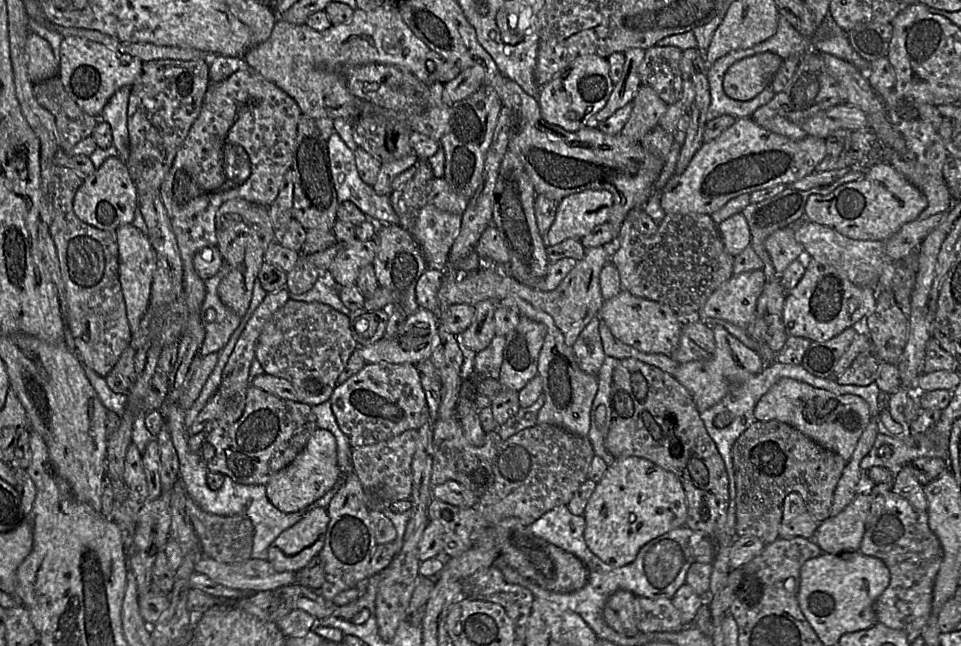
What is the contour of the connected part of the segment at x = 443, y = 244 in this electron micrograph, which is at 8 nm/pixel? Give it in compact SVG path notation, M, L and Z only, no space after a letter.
M426 205L418 213L410 233L417 240L429 269L444 271L450 248L461 227L462 214Z

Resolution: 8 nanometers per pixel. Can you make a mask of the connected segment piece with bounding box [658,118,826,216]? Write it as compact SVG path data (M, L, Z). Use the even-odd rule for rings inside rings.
M739 118L710 142L702 144L683 173L674 174L658 193L665 215L708 214L729 200L784 183L793 183L814 172L826 155L825 140L807 135L801 140L770 132L751 118Z

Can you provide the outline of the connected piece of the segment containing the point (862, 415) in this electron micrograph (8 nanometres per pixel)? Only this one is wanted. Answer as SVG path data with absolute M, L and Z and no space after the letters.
M790 378L779 379L757 402L756 421L778 421L788 424L846 461L852 456L859 438L873 416L869 404L855 395L838 395L813 388Z

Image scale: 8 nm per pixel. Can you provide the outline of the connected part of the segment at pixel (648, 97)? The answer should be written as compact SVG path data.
M640 86L631 104L630 118L620 134L634 143L640 143L646 133L658 126L668 105L649 86Z

